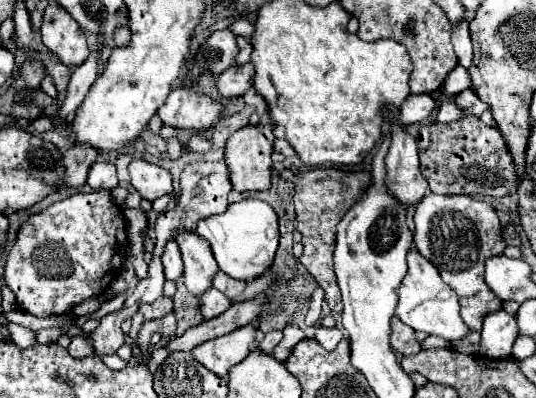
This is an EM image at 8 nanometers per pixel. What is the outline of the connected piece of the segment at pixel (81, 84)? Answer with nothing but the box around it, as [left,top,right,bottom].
[58,53,98,123]

